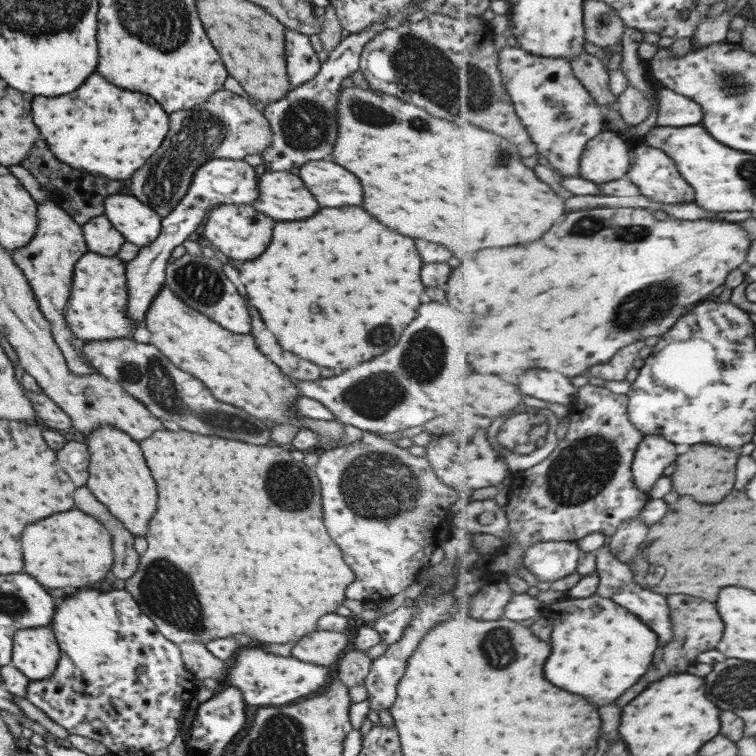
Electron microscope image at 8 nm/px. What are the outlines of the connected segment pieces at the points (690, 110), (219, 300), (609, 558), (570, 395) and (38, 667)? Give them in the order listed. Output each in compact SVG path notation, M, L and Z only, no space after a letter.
M661 86L658 92L660 106L659 126L673 126L673 127L689 127L694 125L700 125L700 122L704 120L704 107L698 102L672 90L668 86Z
M185 253L182 257L168 263L165 272L165 284L184 301L187 306L215 321L222 328L238 335L248 335L250 332L250 314L246 310L244 298L238 294L236 286L224 276L223 257L208 258L204 255Z
M610 545L600 547L596 553L598 571L602 577L598 594L613 598L621 588L637 583L637 574L631 565L619 559Z
M530 370L528 380L524 378L520 382L520 388L524 388L524 394L540 398L546 402L558 402L569 408L579 395L579 388L572 384L572 380L560 372L550 370Z
M48 626L23 628L13 636L11 663L31 681L50 678L60 655L59 644Z

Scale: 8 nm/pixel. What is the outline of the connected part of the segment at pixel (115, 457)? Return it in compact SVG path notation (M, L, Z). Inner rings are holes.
M104 425L86 433L84 443L88 447L90 492L133 534L146 536L148 522L156 510L156 484L144 462L138 442L112 425Z

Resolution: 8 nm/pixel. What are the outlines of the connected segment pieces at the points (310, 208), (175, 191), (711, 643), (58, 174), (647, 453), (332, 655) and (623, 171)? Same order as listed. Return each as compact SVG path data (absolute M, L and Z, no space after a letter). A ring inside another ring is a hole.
M266 172L260 178L260 198L252 206L274 220L302 220L320 210L302 180L290 172Z
M224 88L199 106L172 112L169 116L170 132L162 148L130 180L132 194L162 218L182 200L192 176L204 163L212 159L242 160L250 154L261 154L272 142L273 132L264 113L249 99Z
M674 594L671 606L671 617L675 623L676 636L671 640L672 644L660 646L660 652L656 654L656 664L652 666L652 672L648 676L644 676L644 680L640 684L636 684L636 688L632 688L632 692L628 692L628 696L624 696L624 702L620 702L622 708L628 706L628 702L632 702L634 698L638 698L642 692L646 692L652 682L658 682L664 676L670 676L672 672L674 674L688 672L688 668L698 660L700 654L704 654L708 650L716 650L724 638L726 622L722 620L718 606L714 602L708 602L708 600L696 598L696 596L688 596L688 594Z
M36 140L34 148L30 150L30 154L26 156L26 160L21 165L28 168L36 176L36 180L52 194L52 200L56 204L60 204L60 208L64 208L81 225L86 224L94 216L102 214L104 212L104 200L110 194L120 194L120 190L122 190L122 182L90 176L86 172L80 172L80 170L74 170L74 168L62 164L60 160L54 158L54 154L48 150L44 140ZM90 190L92 190L92 196L90 196Z
M647 435L636 453L635 481L648 494L654 484L664 476L666 468L680 458L678 446L661 435Z
M312 632L292 648L292 656L312 664L330 666L339 660L340 652L347 646L348 636L343 632Z
M613 129L590 142L584 155L584 178L604 184L626 178L630 172L630 141Z

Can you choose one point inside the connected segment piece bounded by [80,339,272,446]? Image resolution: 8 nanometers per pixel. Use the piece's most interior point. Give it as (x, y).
(182, 402)

